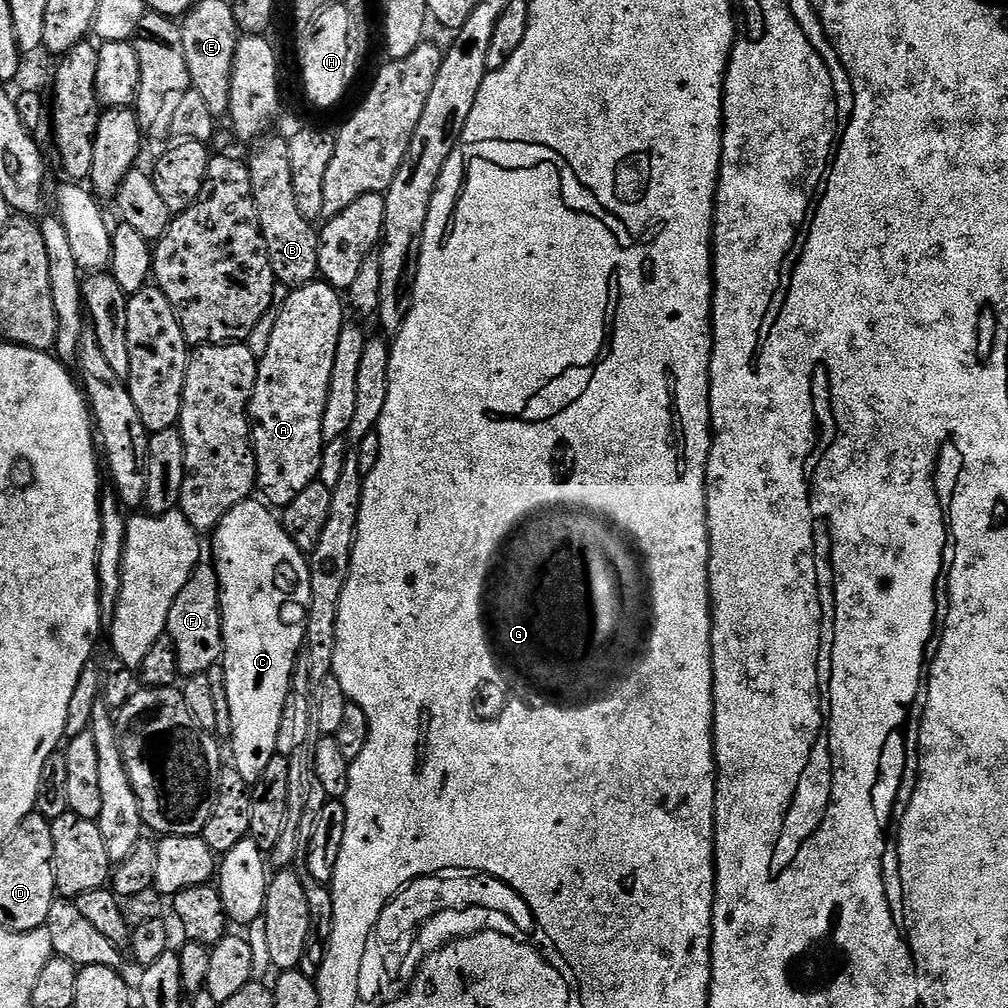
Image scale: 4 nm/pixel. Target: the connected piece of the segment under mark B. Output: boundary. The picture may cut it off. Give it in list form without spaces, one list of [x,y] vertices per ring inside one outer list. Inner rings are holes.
[[[271,136],[259,145],[261,148],[252,157],[247,157],[246,163],[270,266],[277,281],[283,287],[285,284],[285,289],[291,290],[313,283],[320,276],[320,238],[313,221],[302,218],[302,210],[298,210],[298,198],[294,198],[294,174],[290,170],[288,140]]]

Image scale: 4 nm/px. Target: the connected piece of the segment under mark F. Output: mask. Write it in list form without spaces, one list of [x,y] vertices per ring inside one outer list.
[[[204,562],[197,566],[186,586],[182,586],[178,598],[174,598],[166,634],[174,642],[174,650],[178,650],[181,677],[203,676],[211,673],[215,664],[217,667],[221,663],[224,639],[220,613],[220,579],[211,563]]]

